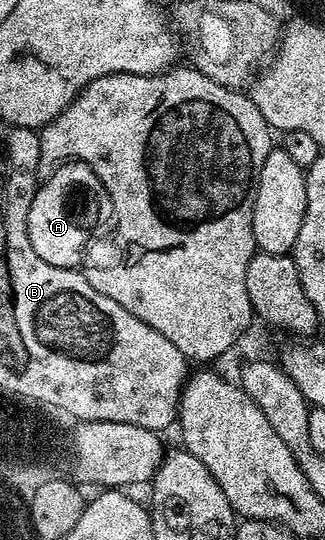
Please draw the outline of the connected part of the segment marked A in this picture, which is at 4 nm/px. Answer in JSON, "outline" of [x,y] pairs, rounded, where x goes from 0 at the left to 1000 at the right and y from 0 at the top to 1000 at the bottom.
{"outline":[[[188,300],[169,319],[114,343],[86,394],[92,454],[117,474],[129,474],[129,481],[142,481],[142,489],[228,500],[258,485],[258,461],[277,446],[271,419],[305,428],[329,420],[348,404],[338,363],[289,317],[262,300]]]}

